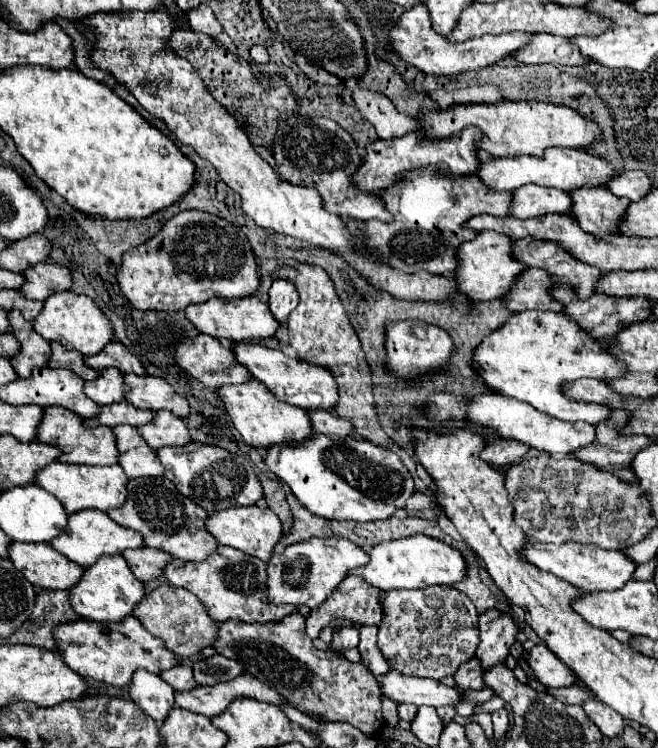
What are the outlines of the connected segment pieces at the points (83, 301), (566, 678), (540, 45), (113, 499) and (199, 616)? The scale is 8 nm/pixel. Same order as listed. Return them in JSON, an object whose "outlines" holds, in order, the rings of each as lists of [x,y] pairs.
{"outlines":[[[[69,290],[47,296],[41,312],[37,314],[37,318],[33,318],[31,324],[33,324],[33,330],[45,340],[59,340],[65,348],[77,350],[83,356],[93,356],[101,352],[103,346],[113,340],[113,326],[105,318],[105,314],[97,308],[97,304],[85,294],[75,294]]],[[[545,644],[533,646],[525,660],[533,670],[535,678],[547,688],[561,688],[575,684],[575,674]]],[[[535,34],[531,36],[531,42],[521,46],[511,54],[511,60],[521,62],[525,66],[537,66],[537,64],[561,64],[561,66],[581,66],[589,62],[577,46],[571,44],[569,38],[551,36],[551,34]]],[[[55,460],[35,474],[35,484],[47,490],[49,494],[53,494],[63,504],[67,514],[73,514],[85,508],[107,512],[109,508],[123,506],[125,482],[127,482],[127,476],[119,464],[115,466],[75,466],[75,464],[61,464]]],[[[167,582],[159,584],[155,590],[147,592],[145,598],[133,608],[133,616],[155,638],[161,638],[167,650],[171,650],[173,654],[177,654],[181,658],[197,656],[199,650],[203,650],[205,646],[211,646],[213,634],[217,632],[217,622],[213,622],[209,618],[209,614],[205,614],[205,610],[201,610],[201,604],[197,602],[197,598],[193,598],[193,594],[189,594],[189,590],[171,586]]]]}

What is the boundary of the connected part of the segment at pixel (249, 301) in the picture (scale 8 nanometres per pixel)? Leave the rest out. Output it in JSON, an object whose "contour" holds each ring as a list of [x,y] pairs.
{"contour":[[[257,296],[231,298],[231,300],[209,298],[207,302],[187,306],[183,312],[185,312],[185,318],[199,332],[205,332],[213,338],[229,340],[229,342],[241,342],[241,340],[247,342],[247,340],[257,340],[257,338],[271,338],[279,328],[279,322],[269,312],[269,306],[265,302],[261,302]]]}

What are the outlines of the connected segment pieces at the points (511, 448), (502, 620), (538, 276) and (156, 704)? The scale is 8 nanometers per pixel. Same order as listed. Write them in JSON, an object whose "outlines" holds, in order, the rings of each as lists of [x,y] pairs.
{"outlines":[[[[497,438],[481,450],[481,460],[495,466],[511,466],[511,464],[517,464],[527,450],[529,446],[521,446],[521,442]]],[[[487,610],[479,616],[479,646],[475,658],[481,662],[483,670],[503,664],[509,656],[509,648],[515,642],[519,628],[509,612]]],[[[523,270],[513,288],[501,296],[503,304],[507,310],[511,312],[523,312],[523,310],[553,310],[559,312],[561,306],[557,306],[557,302],[553,302],[553,298],[549,298],[545,294],[545,290],[549,290],[549,278],[545,278],[545,274],[541,274],[541,270]]],[[[135,670],[129,684],[131,700],[157,724],[161,724],[165,714],[173,708],[173,694],[175,690],[169,684],[147,670]]]]}

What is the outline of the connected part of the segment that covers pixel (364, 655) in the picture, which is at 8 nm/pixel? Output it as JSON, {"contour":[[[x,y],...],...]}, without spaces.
{"contour":[[[363,626],[363,628],[359,628],[359,632],[361,632],[361,640],[359,640],[357,650],[361,654],[361,660],[365,662],[365,666],[375,676],[385,674],[389,670],[389,664],[377,646],[377,628],[375,626]]]}

